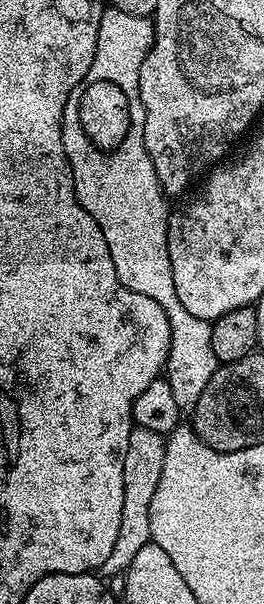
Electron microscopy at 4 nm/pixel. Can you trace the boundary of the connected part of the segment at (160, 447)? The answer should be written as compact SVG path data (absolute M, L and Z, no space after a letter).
M135 427L129 437L129 449L125 449L125 502L121 504L121 529L117 529L117 542L114 543L102 574L119 577L126 572L127 566L137 557L146 543L151 542L149 529L149 505L153 505L153 493L157 493L157 481L161 481L161 469L165 466L167 440L160 432L144 427Z

